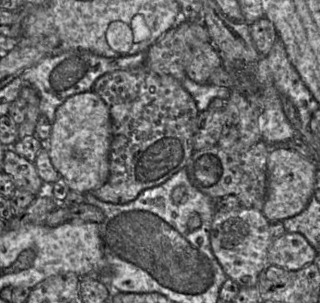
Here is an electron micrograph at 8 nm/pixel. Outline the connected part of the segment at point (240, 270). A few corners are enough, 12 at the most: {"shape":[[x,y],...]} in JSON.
{"shape":[[217,209],[212,252],[227,278],[255,287],[273,237],[257,209]]}

